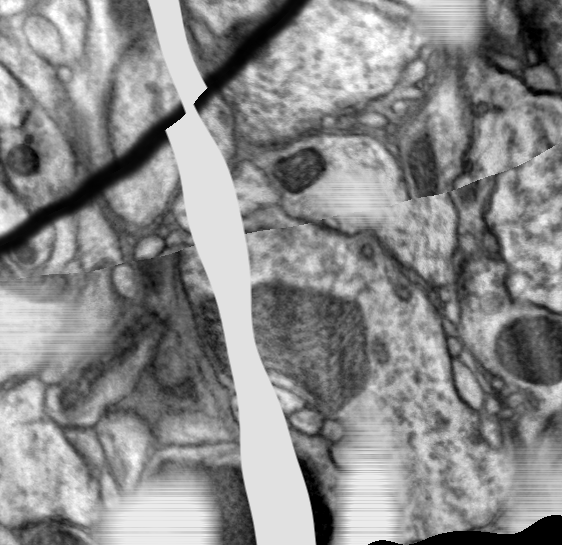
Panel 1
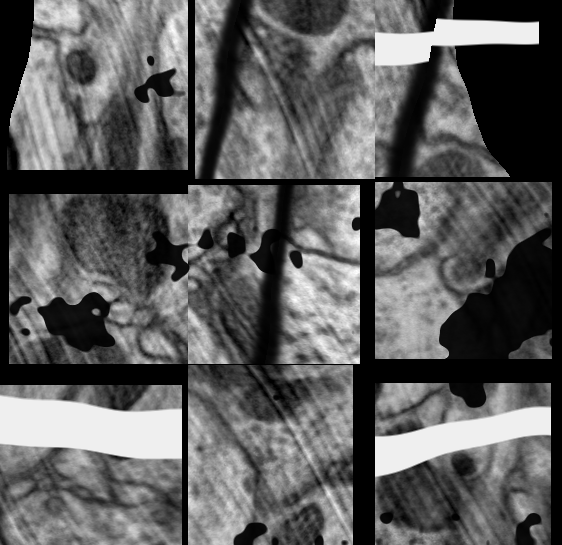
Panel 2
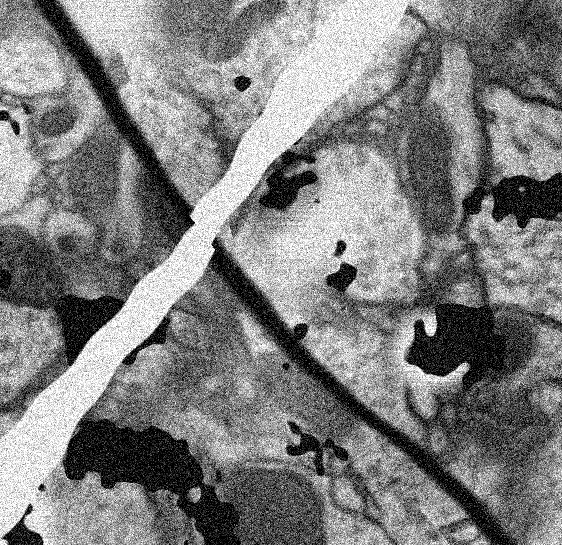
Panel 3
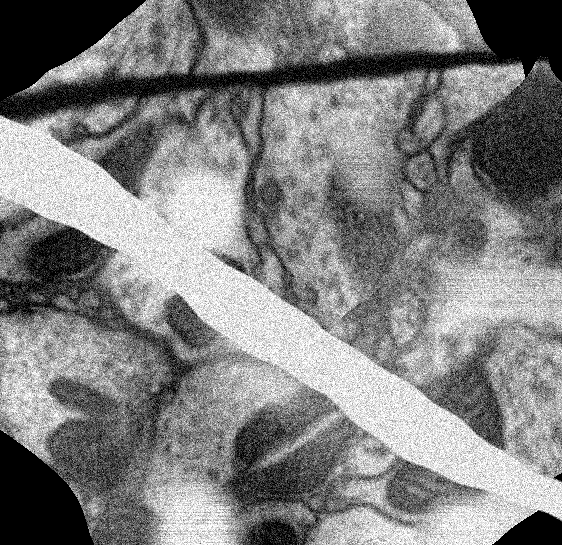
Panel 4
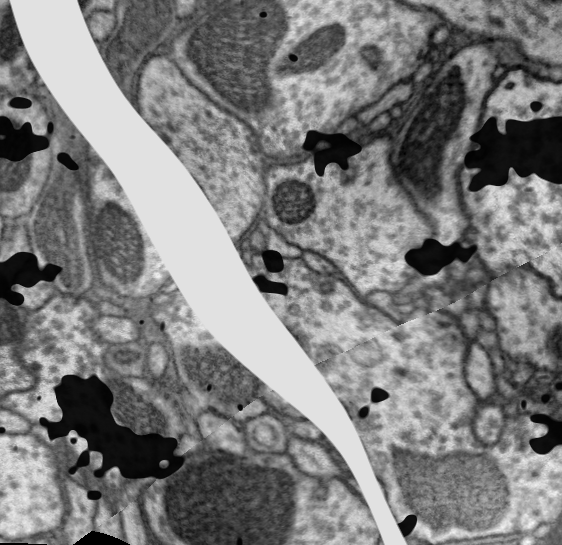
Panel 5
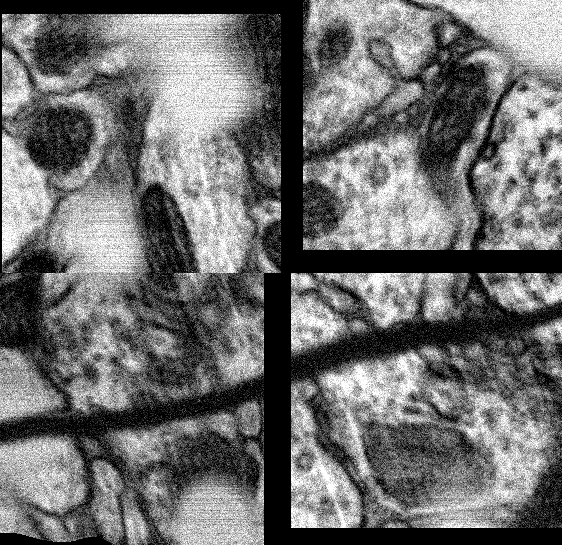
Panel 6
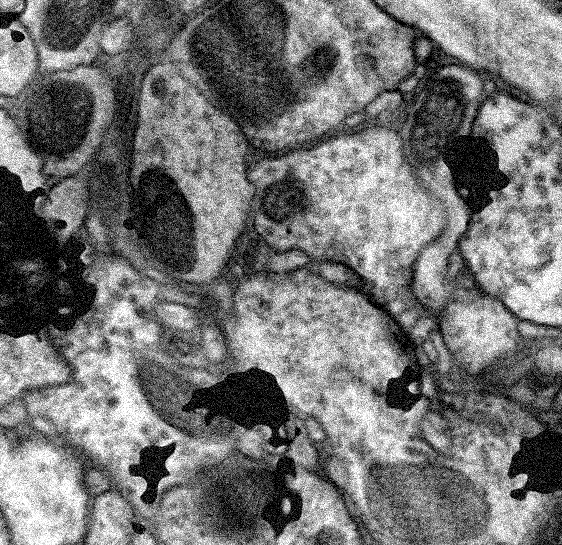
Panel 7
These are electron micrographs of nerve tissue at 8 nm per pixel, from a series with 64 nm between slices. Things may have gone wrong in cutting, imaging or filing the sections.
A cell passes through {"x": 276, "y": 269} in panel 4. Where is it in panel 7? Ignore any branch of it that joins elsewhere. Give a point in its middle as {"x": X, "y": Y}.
{"x": 281, "y": 263}

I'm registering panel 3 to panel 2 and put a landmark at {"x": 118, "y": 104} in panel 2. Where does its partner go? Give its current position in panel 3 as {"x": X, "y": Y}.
{"x": 94, "y": 145}

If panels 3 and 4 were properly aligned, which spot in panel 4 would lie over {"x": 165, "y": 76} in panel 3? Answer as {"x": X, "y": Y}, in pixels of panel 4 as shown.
{"x": 148, "y": 444}

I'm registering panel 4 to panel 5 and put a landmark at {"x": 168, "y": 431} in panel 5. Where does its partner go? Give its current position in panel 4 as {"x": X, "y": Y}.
{"x": 461, "y": 197}

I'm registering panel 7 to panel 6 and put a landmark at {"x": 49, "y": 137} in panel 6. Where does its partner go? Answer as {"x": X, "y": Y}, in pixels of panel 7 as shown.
{"x": 48, "y": 119}

